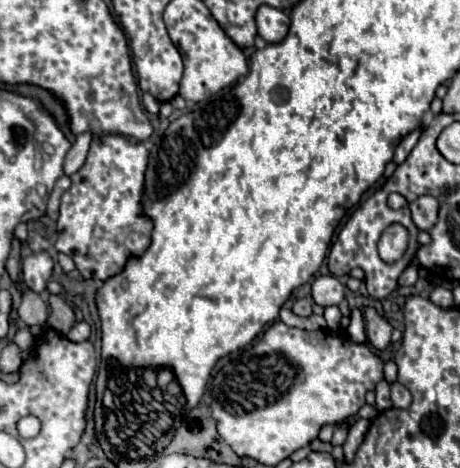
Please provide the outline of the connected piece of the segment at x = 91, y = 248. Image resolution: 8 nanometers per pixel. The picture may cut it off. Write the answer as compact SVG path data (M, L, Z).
M108 134L108 136L94 136L90 144L88 158L84 166L72 174L72 186L64 192L60 204L60 218L58 218L58 240L56 250L72 256L76 268L80 270L82 278L98 278L106 280L120 272L128 260L128 256L140 256L150 246L150 232L152 224L142 216L142 172L146 170L148 150L144 144L132 144L124 136Z

